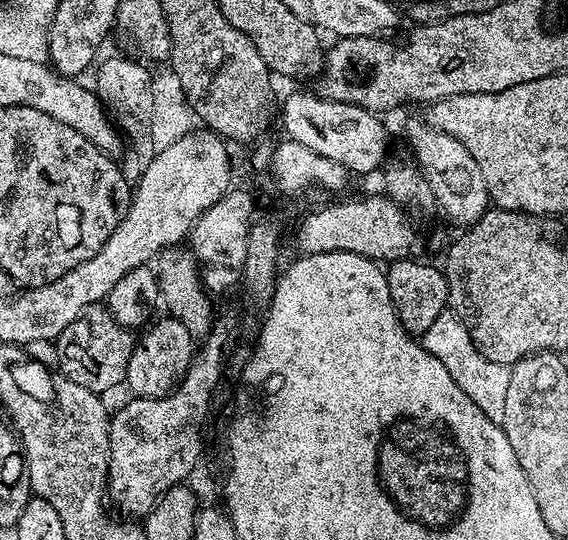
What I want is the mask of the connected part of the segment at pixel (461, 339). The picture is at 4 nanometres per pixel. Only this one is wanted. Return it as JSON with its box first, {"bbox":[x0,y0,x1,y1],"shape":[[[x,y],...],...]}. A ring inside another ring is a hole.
{"bbox":[421,311,511,422],"shape":[[[444,311],[437,315],[437,320],[429,326],[429,331],[425,331],[421,338],[421,344],[433,359],[441,359],[445,371],[453,375],[457,387],[489,415],[489,419],[502,422],[505,419],[505,395],[509,392],[509,375],[511,374],[508,366],[501,363],[493,363],[481,350],[473,343],[467,328],[460,323],[459,318],[450,311]]]}

